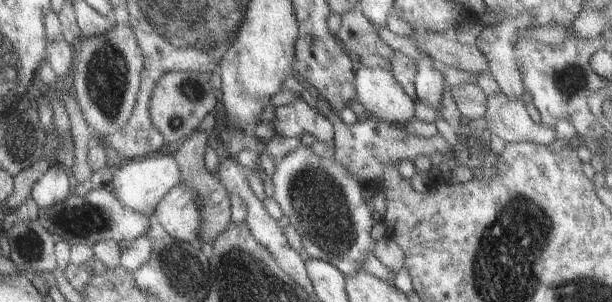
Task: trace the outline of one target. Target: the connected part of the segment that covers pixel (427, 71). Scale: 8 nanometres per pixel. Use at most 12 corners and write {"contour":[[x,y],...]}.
{"contour":[[427,56],[415,62],[414,94],[419,102],[439,106],[442,74]]}

